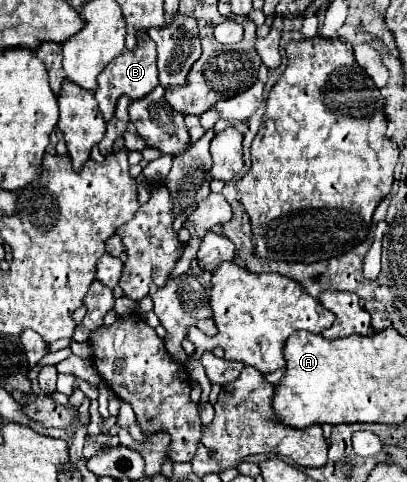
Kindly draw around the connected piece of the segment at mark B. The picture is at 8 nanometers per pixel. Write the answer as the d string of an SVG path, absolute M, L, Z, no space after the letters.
M143 32L143 36L137 36L137 48L133 52L123 50L121 56L117 56L111 64L105 66L105 70L97 78L99 86L95 90L95 98L99 102L99 108L103 112L105 122L113 118L117 100L121 96L129 96L131 100L139 100L145 94L149 94L159 82L157 82L157 50L153 46L153 40Z

